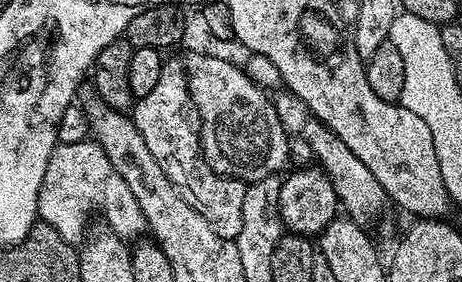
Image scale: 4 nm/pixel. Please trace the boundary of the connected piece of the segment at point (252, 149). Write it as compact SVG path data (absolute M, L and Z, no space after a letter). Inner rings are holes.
M215 55L186 56L187 84L199 112L199 138L205 161L219 175L254 181L282 172L291 147L277 117L272 96L266 95L242 66Z

